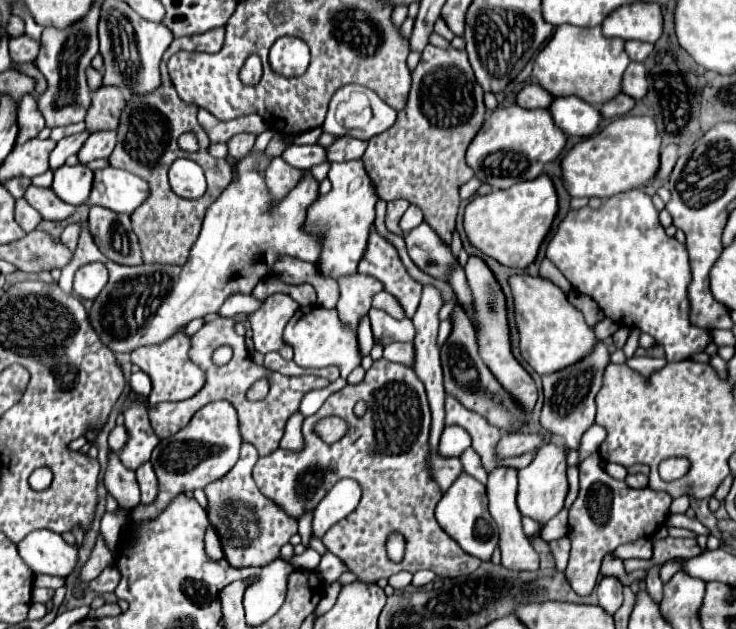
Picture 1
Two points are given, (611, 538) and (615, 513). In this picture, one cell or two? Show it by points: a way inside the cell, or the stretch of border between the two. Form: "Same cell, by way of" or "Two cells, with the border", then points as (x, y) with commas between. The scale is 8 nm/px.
Same cell, by way of (614, 526)

